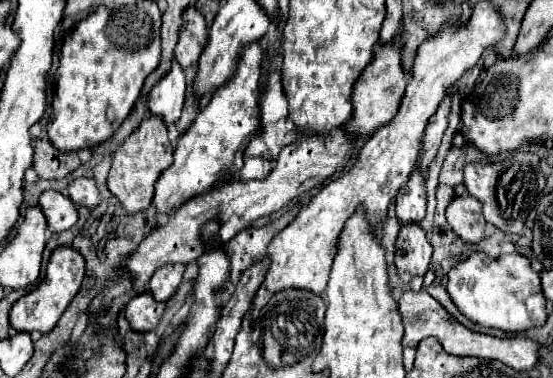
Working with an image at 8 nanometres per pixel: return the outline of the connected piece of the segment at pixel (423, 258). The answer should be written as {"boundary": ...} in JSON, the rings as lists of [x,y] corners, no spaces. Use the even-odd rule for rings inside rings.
{"boundary":[[[411,222],[403,224],[397,236],[397,250],[395,250],[395,266],[399,272],[401,282],[405,288],[413,280],[413,276],[423,276],[431,264],[431,254],[433,248],[427,240],[425,230]]]}

